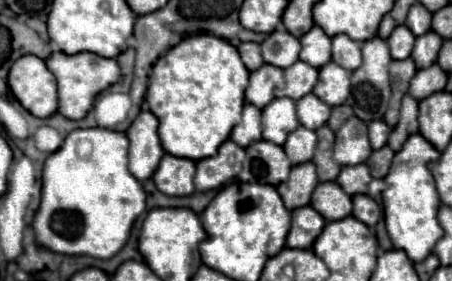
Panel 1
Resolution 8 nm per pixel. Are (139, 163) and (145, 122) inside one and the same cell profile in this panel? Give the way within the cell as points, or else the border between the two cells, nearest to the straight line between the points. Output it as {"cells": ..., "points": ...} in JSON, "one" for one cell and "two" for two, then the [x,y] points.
{"cells":"one","points":[[140,143]]}

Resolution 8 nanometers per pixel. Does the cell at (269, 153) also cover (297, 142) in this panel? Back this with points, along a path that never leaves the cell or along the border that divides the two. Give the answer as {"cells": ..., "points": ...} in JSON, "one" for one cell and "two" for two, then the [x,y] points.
{"cells":"two","points":[[283,146],[284,151],[286,152],[286,155],[291,159],[291,164],[293,166]]}

